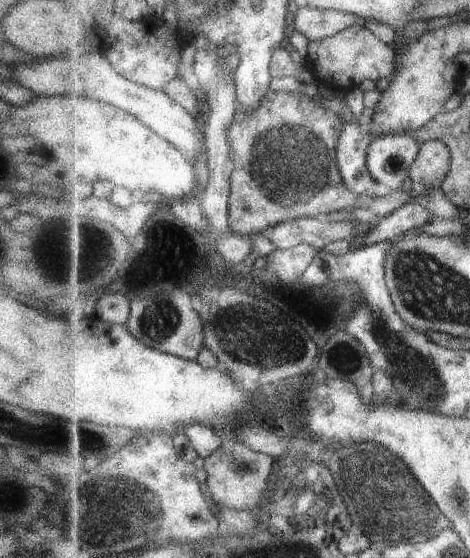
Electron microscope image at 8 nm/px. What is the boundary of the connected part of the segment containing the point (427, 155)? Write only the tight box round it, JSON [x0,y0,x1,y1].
[410,139,451,188]

